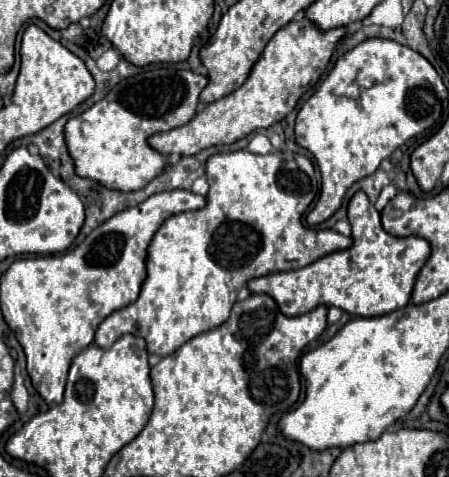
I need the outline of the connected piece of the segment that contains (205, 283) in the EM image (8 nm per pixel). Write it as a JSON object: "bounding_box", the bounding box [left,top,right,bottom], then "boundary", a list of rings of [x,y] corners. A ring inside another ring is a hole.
{"bounding_box":[95,150,353,358],"boundary":[[[247,150],[213,154],[205,166],[205,178],[199,178],[191,192],[207,196],[207,206],[201,210],[175,214],[155,232],[147,250],[147,276],[143,280],[141,294],[133,304],[113,312],[99,324],[95,332],[95,344],[99,348],[109,348],[123,334],[137,334],[147,342],[147,350],[151,354],[161,358],[169,356],[193,336],[223,324],[237,300],[237,292],[249,278],[297,270],[317,258],[323,258],[325,254],[345,250],[353,244],[351,238],[333,229],[317,230],[303,226],[301,216],[319,192],[315,168],[307,156],[301,156],[301,160],[295,154],[285,152],[257,156]]]}

